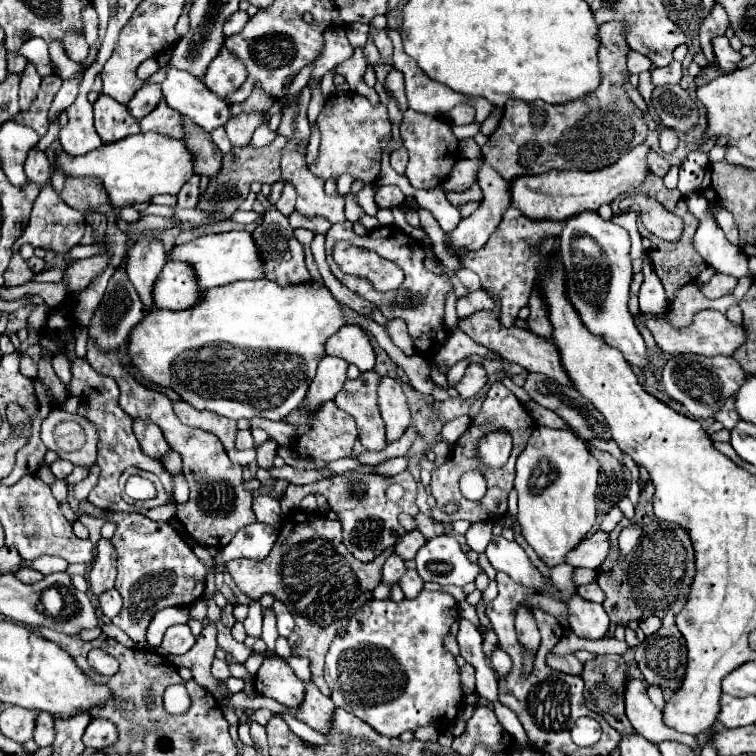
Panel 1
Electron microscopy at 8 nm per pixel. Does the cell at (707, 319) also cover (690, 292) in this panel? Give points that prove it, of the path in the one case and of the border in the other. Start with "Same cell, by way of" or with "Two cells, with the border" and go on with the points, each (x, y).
Two cells, with the border (665, 314), (666, 319), (675, 328), (683, 329), (693, 324), (695, 314), (701, 310), (713, 309), (726, 313)

